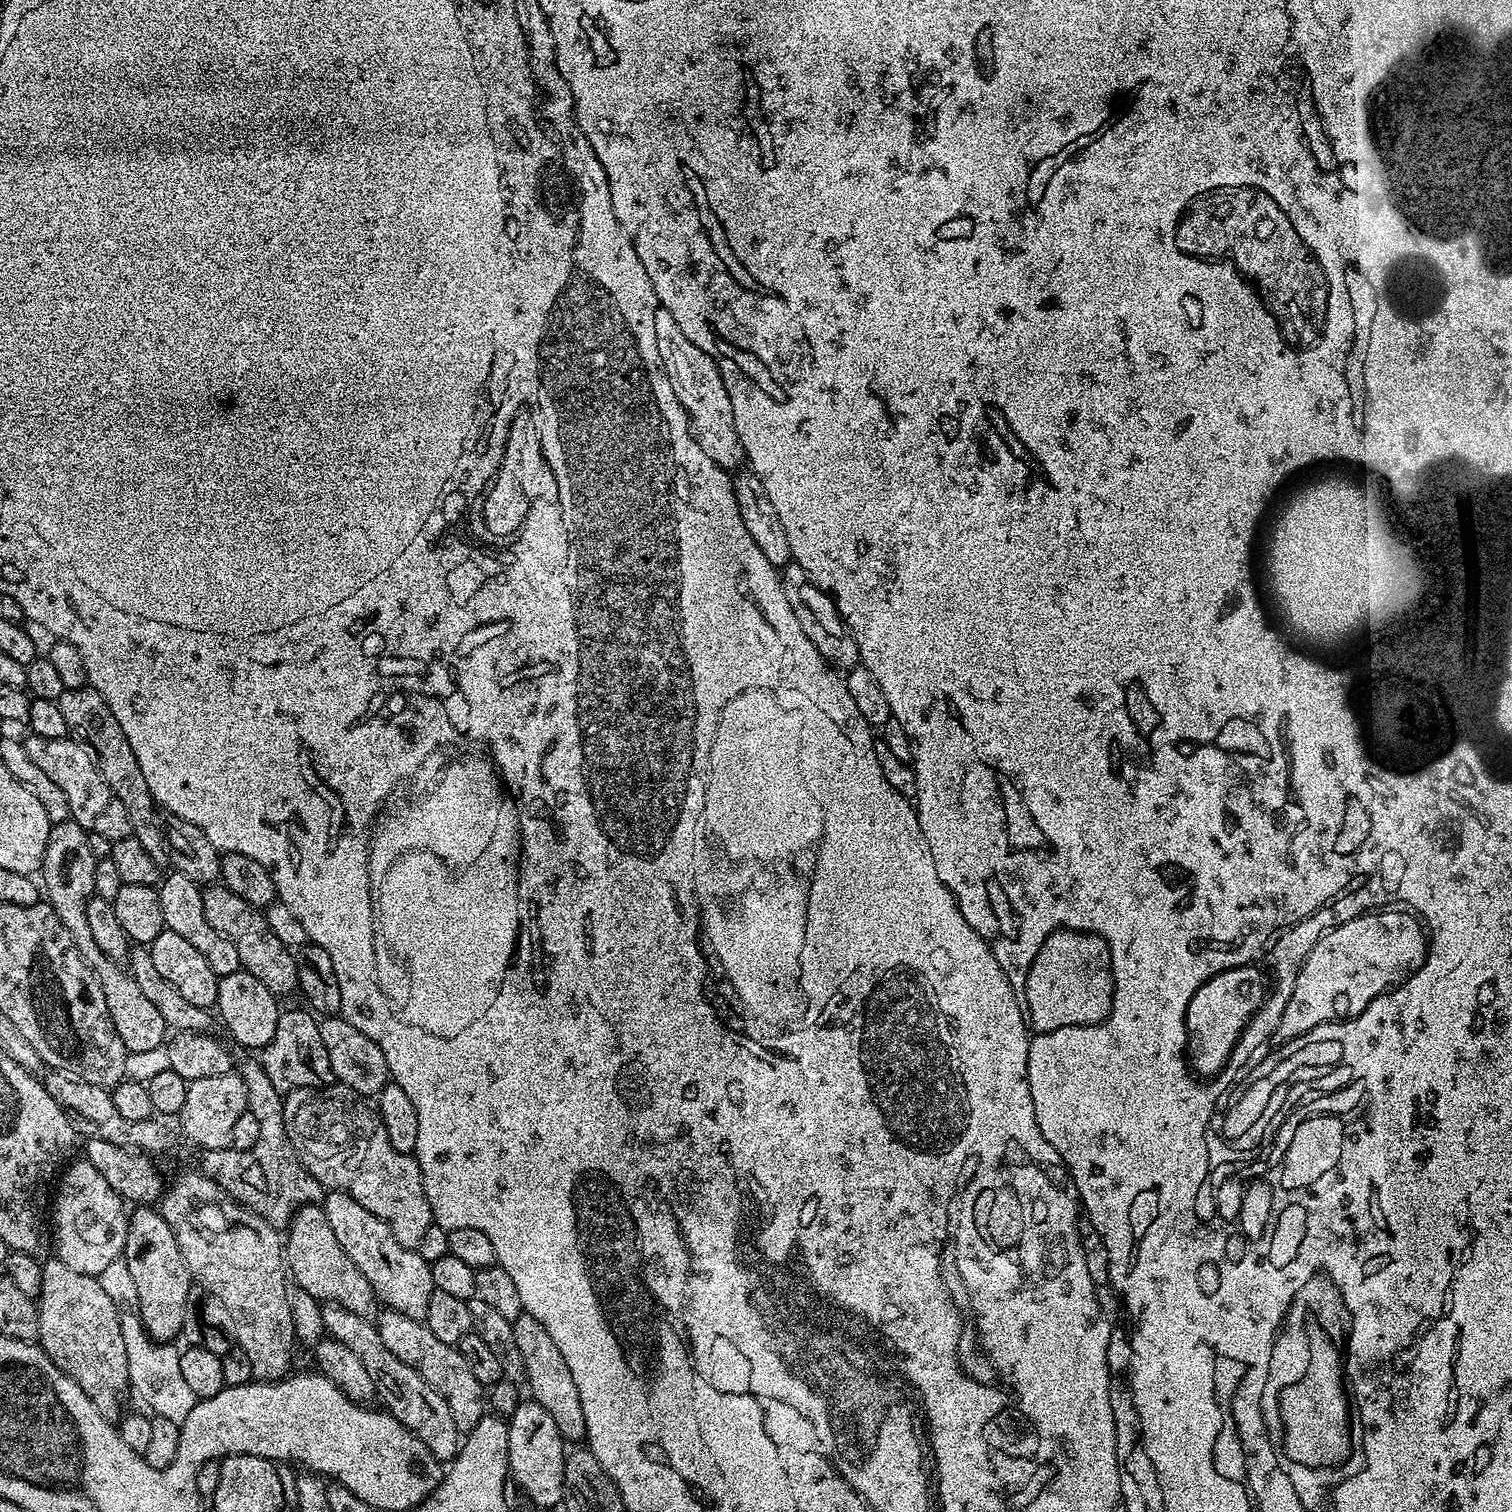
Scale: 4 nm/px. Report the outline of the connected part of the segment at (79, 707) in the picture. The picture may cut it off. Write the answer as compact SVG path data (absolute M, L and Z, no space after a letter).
M91 686L66 688L59 698L58 707L60 716L68 727L67 735L77 740L89 752L100 767L102 778L106 778L107 784L110 785L110 790L114 790L122 806L126 806L132 836L138 838L139 844L150 854L150 858L154 858L154 862L158 862L161 870L167 869L170 864L170 849L162 820L160 824L161 813L156 801L152 799L150 786L146 786L146 777L138 766L138 758L134 758L130 742L126 742L126 734L122 734L122 726L118 726L118 718L114 718L110 706L106 706L102 694L98 694Z

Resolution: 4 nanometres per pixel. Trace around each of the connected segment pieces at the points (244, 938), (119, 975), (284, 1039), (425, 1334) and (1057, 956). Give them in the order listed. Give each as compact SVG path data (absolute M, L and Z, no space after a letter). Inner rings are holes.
M222 882L209 884L203 889L204 897L202 906L206 913L206 918L218 934L230 938L234 942L234 947L238 950L238 958L243 971L254 974L266 990L270 990L277 998L284 998L300 986L300 969L298 960L294 957L293 949L282 946L282 942L274 935L274 930L270 930L267 915L261 909L250 906L243 898L238 898L234 890L230 890Z
M71 818L66 822L53 824L44 855L42 892L47 903L51 904L52 909L58 914L58 918L62 918L62 926L70 930L74 938L74 946L78 946L81 958L88 963L88 969L98 978L102 986L102 994L106 994L108 1017L114 1022L114 1030L118 1038L122 1038L124 1047L129 1052L154 1050L161 1047L166 1040L162 1014L158 1014L154 1002L150 1002L146 999L146 994L142 994L138 982L134 982L132 973L127 967L121 966L106 954L102 954L102 950L98 950L98 942L94 942L90 922L86 922L86 906L89 898L96 891L94 870L97 862L90 846L86 846L88 833Z
M281 1011L274 1038L270 1038L268 1045L258 1052L258 1063L263 1068L266 1078L270 1078L274 1090L281 1094L303 1088L327 1086L334 1080L330 1057L326 1054L326 1046L322 1042L320 1020L311 1011L303 1011Z
M384 1310L375 1317L374 1323L378 1334L382 1334L382 1342L400 1361L406 1362L410 1370L418 1370L418 1374L431 1388L438 1390L442 1398L446 1398L446 1406L450 1406L450 1414L461 1433L467 1434L486 1415L486 1388L474 1378L474 1373L466 1367L459 1347L455 1344L441 1342L433 1334L423 1320L415 1320L401 1312Z
M1056 924L1032 953L1027 980L1016 989L1016 1000L1021 1004L1024 1024L1034 1034L1059 1028L1104 1026L1114 1017L1119 984L1118 963L1104 933Z

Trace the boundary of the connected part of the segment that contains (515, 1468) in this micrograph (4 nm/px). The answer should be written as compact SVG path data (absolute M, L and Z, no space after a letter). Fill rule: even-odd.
M525 1399L514 1410L508 1422L508 1470L511 1481L524 1491L524 1496L540 1508L564 1504L564 1457L566 1441L554 1418L537 1400Z

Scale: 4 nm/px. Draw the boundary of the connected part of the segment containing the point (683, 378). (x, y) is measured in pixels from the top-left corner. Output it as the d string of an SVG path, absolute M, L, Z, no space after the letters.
M657 307L654 314L654 340L658 342L660 366L677 391L676 403L686 410L692 436L698 446L702 446L702 454L706 454L710 462L725 470L743 465L744 447L738 438L738 430L734 430L734 410L730 406L730 394L710 354L698 350L698 346L694 346L694 342L690 342L690 338L682 334L682 329L678 322L674 322L670 310L662 307Z

